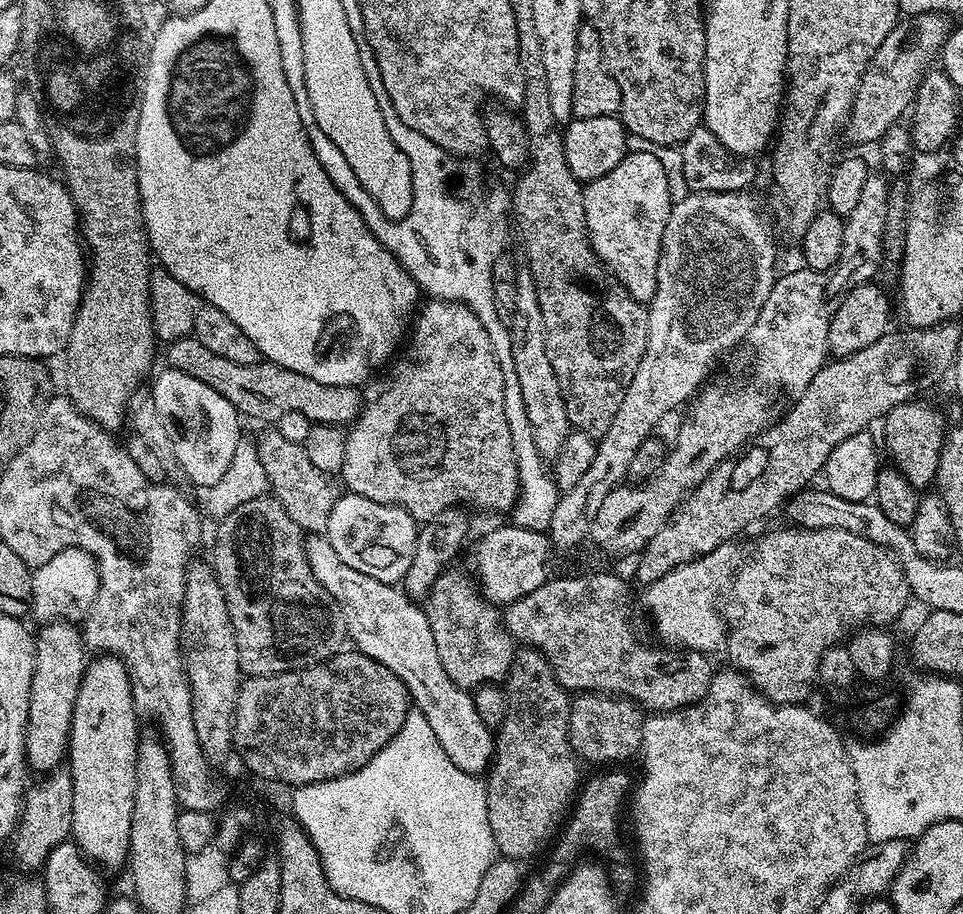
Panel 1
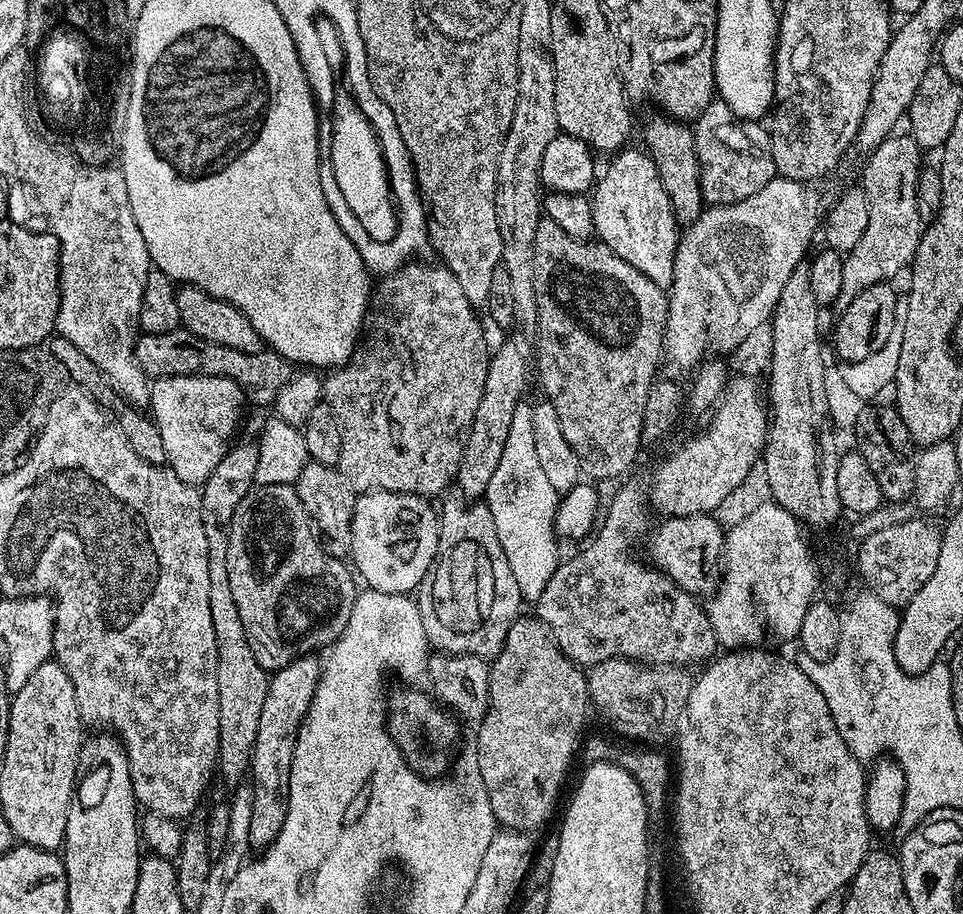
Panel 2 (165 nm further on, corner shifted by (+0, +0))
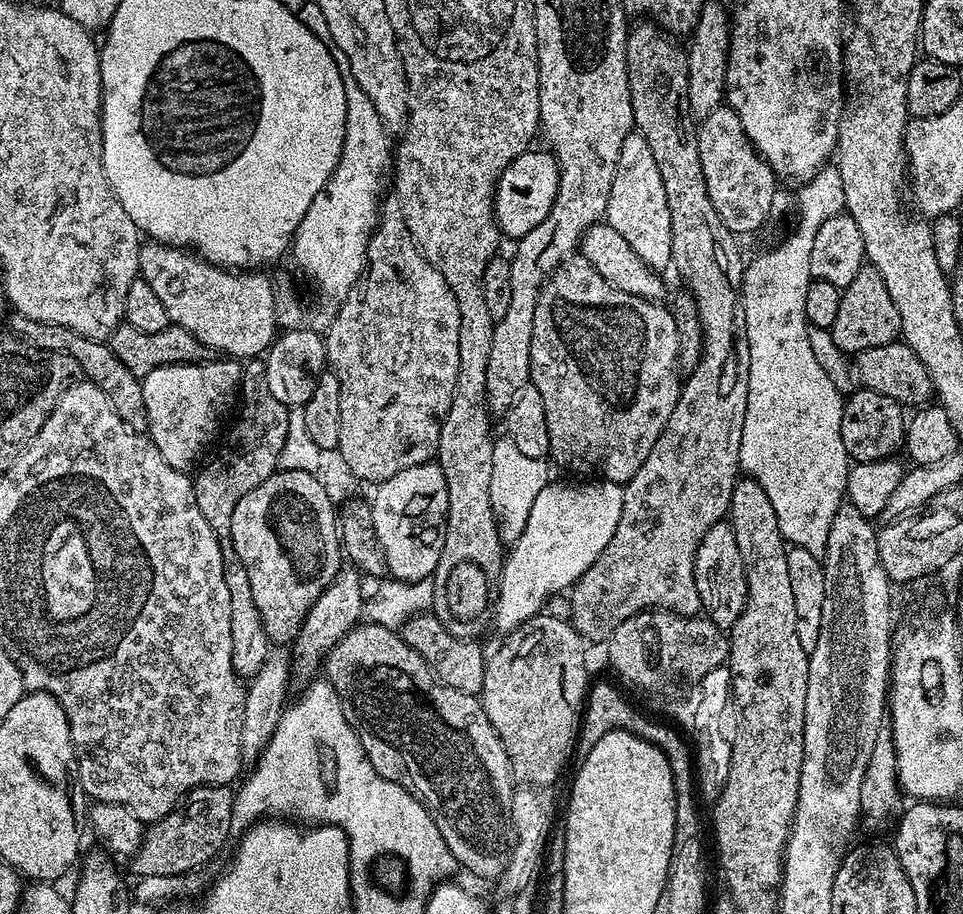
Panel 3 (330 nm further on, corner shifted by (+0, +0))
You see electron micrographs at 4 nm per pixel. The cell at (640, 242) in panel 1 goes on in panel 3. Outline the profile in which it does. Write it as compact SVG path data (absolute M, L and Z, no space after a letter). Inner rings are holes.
M632 131L622 142L622 154L618 154L614 186L610 186L606 222L626 238L634 253L650 269L667 269L671 265L670 206L666 206L666 186L662 186L662 174L658 174L658 162L654 162L650 145L638 131Z

